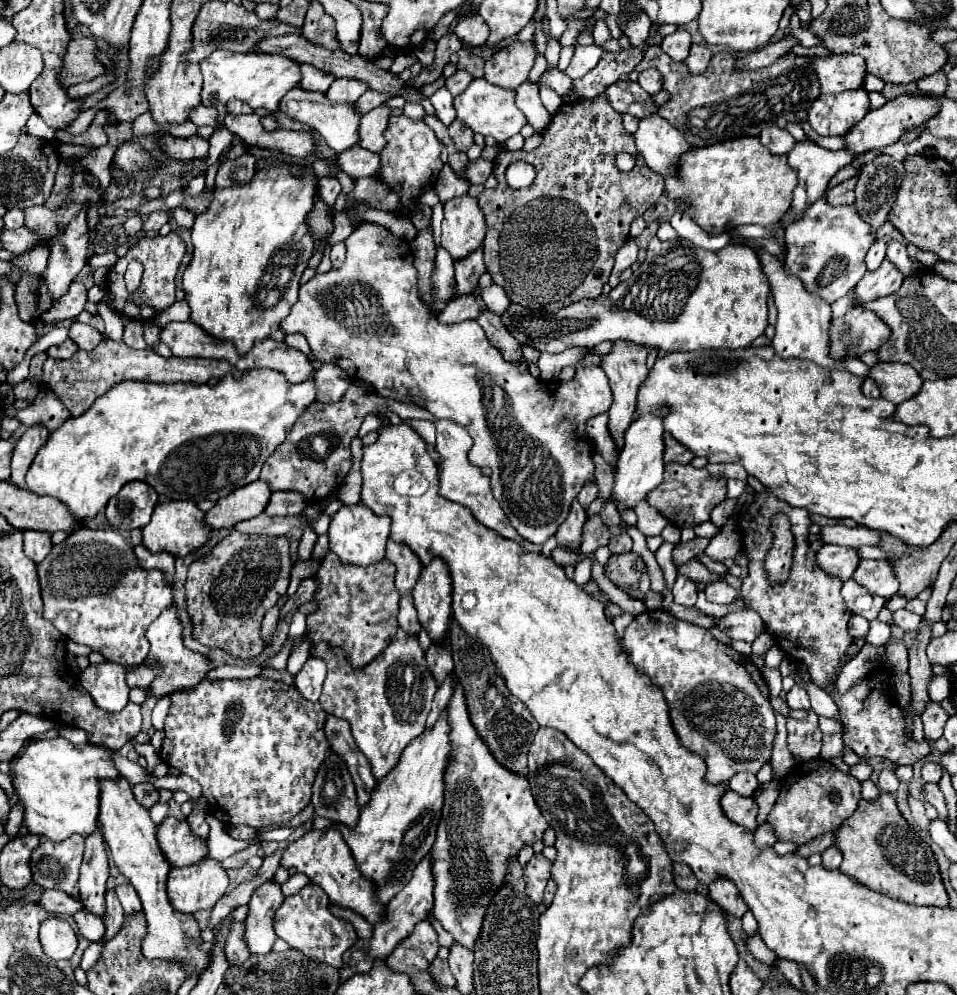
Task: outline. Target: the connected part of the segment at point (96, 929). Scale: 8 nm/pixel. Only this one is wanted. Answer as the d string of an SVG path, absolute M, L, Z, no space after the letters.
M82 910L82 912L78 912L76 916L74 916L74 920L76 920L76 924L78 924L78 930L80 930L80 934L84 934L86 936L86 940L90 940L90 942L100 942L102 938L104 938L104 924L102 924L102 920L98 918L98 916L92 916L88 910Z

